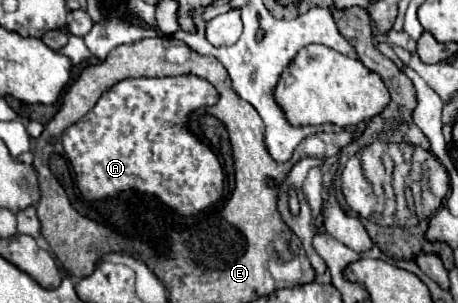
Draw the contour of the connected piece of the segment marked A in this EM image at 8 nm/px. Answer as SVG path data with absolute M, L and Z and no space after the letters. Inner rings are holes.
M182 75L176 78L126 78L110 86L96 106L74 126L70 126L64 136L64 152L74 168L76 184L82 196L90 202L114 200L120 198L122 192L138 190L148 196L160 198L168 208L172 208L178 216L196 216L206 210L222 196L224 174L216 154L188 128L190 116L196 108L214 106L220 100L218 90L204 78L195 75Z

